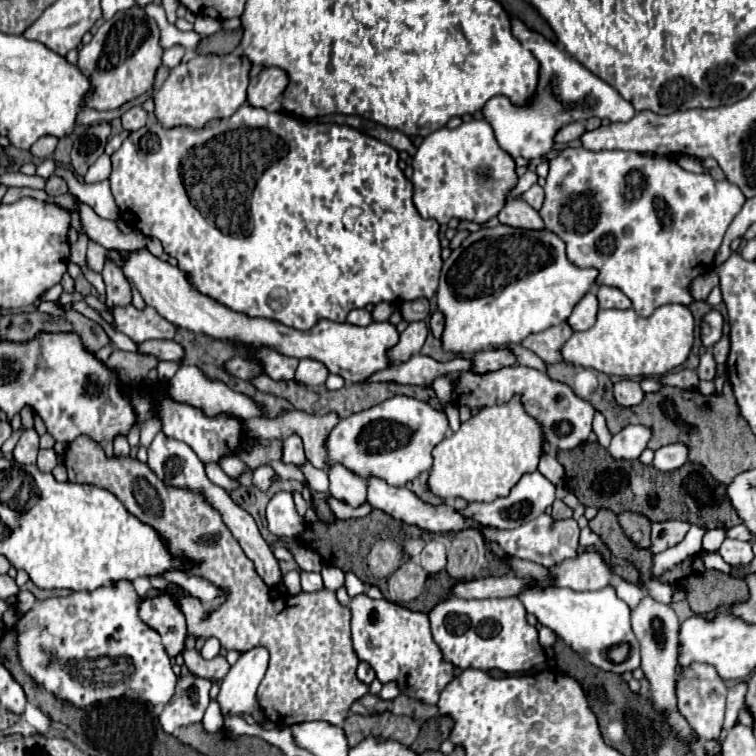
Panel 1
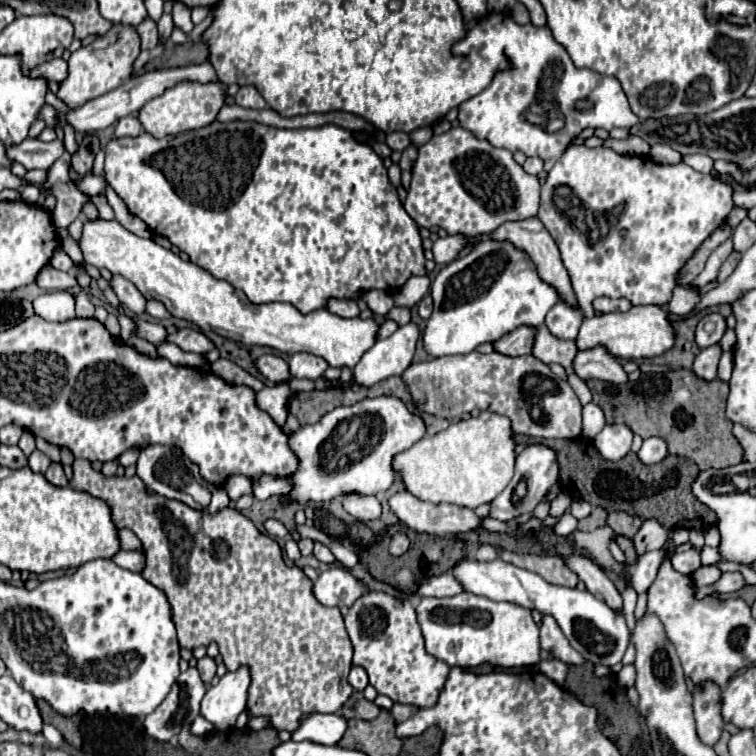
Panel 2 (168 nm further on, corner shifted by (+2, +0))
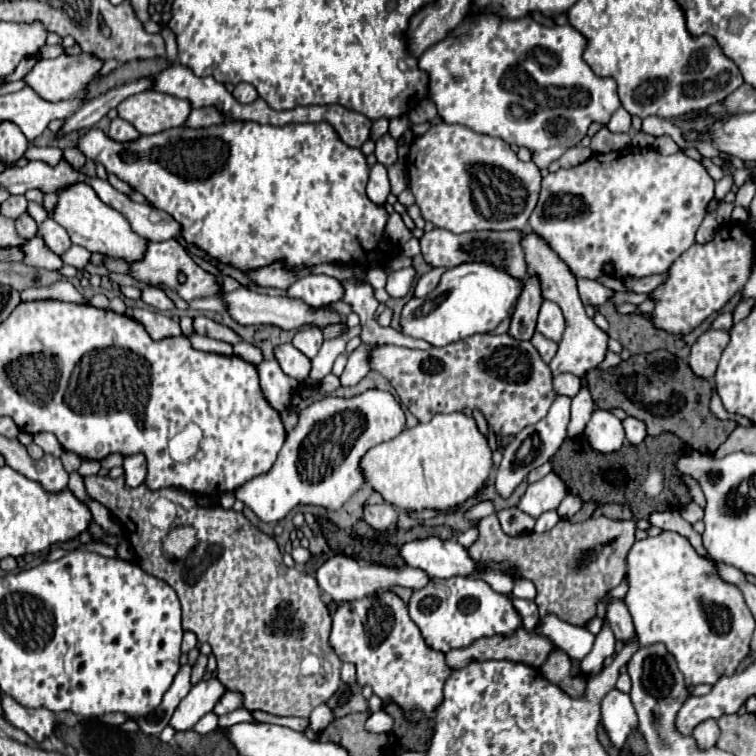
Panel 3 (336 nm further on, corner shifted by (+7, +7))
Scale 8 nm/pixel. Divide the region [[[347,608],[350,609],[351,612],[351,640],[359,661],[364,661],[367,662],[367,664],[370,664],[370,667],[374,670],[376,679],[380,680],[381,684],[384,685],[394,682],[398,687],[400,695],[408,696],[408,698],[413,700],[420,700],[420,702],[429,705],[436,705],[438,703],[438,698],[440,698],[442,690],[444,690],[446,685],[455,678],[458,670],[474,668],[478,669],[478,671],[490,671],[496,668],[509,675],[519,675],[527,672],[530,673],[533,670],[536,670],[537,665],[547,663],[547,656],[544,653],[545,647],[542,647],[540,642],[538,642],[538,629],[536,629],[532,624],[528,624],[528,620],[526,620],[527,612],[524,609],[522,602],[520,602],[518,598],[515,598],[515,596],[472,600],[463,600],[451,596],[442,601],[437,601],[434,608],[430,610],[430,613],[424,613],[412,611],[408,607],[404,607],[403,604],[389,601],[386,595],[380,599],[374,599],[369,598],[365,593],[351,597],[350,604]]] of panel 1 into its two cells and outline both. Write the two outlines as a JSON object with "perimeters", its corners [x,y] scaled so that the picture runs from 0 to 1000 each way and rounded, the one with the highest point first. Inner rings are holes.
{"perimeters":[[[[484,784],[464,790],[459,804],[464,810],[464,847],[475,874],[489,878],[497,898],[503,899],[504,905],[521,902],[529,919],[567,933],[577,933],[585,913],[602,897],[604,888],[595,876],[586,873],[585,861],[571,843],[565,811],[545,808],[533,799],[515,795],[511,787],[503,792],[495,792],[488,791]]],[[[597,788],[585,795],[578,795],[565,813],[571,843],[585,861],[586,873],[595,876],[603,888],[616,884],[648,888],[656,884],[673,893],[687,893],[701,890],[709,886],[710,880],[724,877],[724,868],[720,864],[721,856],[717,856],[712,849],[712,832],[704,825],[698,825],[698,820],[696,820],[697,810],[690,796],[681,788],[624,794],[612,794]]]]}

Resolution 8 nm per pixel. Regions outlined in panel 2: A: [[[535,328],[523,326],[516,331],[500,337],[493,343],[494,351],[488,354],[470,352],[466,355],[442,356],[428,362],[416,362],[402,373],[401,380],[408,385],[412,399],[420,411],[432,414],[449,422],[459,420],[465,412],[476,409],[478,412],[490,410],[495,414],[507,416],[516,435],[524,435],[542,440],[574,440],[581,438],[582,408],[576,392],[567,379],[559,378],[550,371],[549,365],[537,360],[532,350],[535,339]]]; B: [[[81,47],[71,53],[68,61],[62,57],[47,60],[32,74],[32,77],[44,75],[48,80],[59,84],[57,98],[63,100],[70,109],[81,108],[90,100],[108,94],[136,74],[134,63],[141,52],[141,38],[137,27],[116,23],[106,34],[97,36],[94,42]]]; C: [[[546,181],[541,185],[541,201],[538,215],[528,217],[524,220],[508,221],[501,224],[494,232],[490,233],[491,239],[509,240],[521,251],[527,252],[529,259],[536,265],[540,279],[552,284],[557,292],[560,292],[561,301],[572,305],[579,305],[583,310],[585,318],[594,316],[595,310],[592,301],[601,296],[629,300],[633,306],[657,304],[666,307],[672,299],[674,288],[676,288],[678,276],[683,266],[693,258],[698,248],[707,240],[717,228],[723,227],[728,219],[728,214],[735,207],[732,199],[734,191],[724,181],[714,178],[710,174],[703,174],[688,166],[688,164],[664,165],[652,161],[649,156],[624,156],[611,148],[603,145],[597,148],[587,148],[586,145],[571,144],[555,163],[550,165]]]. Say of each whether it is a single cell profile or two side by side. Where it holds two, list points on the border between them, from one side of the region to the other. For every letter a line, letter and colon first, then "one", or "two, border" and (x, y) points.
A: two, border (494, 351), (510, 356), (530, 353)
B: two, border (68, 61), (67, 76), (59, 85)
C: two, border (536, 217), (547, 229), (557, 246), (560, 259), (569, 275), (571, 288), (577, 304)

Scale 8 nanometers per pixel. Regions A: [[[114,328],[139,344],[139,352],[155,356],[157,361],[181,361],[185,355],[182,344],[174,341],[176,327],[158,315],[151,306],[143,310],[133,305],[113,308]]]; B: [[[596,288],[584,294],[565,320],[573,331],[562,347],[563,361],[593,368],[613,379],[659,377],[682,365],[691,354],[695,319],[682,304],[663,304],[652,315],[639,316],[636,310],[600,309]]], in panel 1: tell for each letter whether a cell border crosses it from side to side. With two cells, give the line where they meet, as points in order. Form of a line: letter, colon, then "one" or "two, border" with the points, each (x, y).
A: two, border (172, 339), (146, 339), (139, 345)
B: two, border (599, 308), (593, 323), (589, 327), (573, 332)

